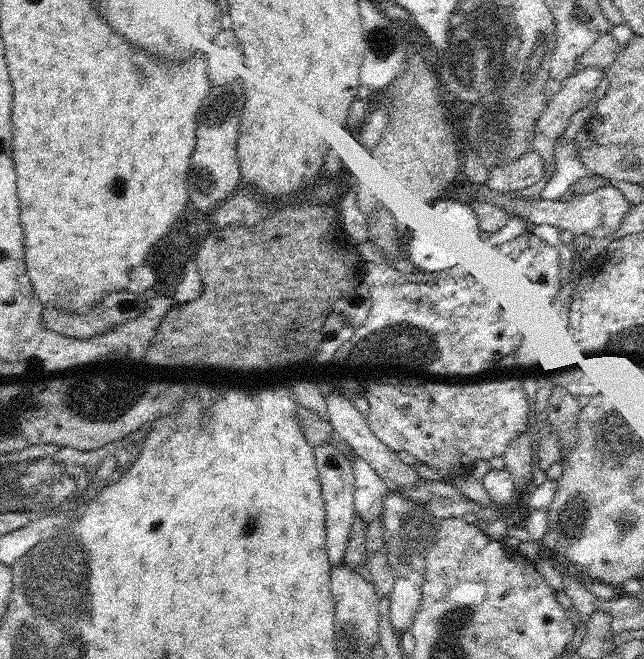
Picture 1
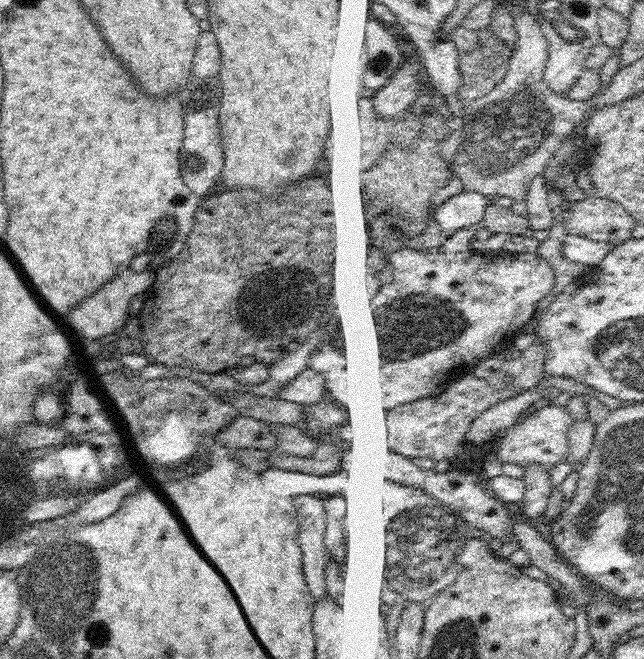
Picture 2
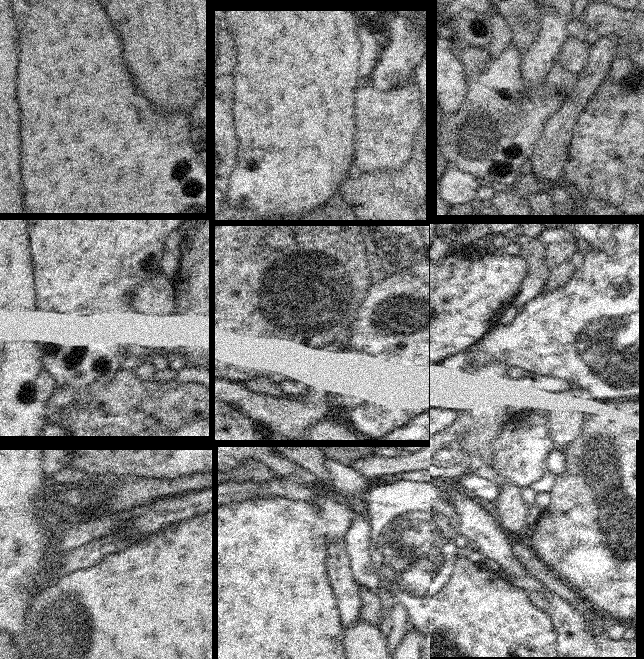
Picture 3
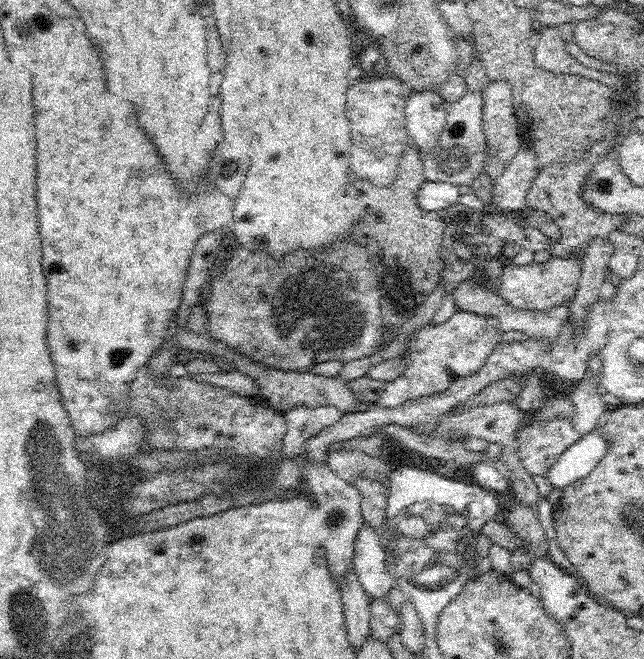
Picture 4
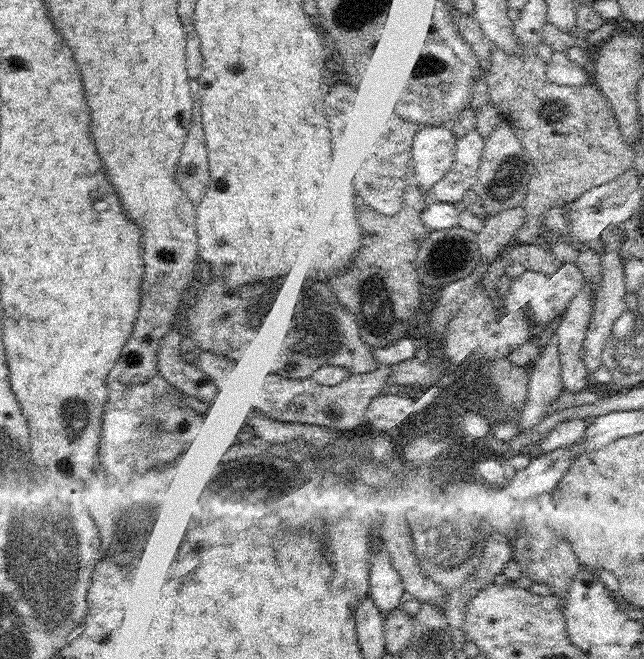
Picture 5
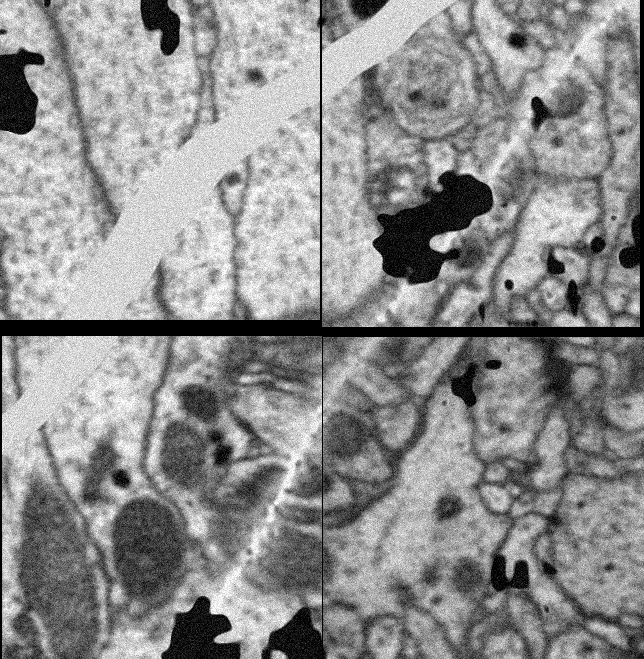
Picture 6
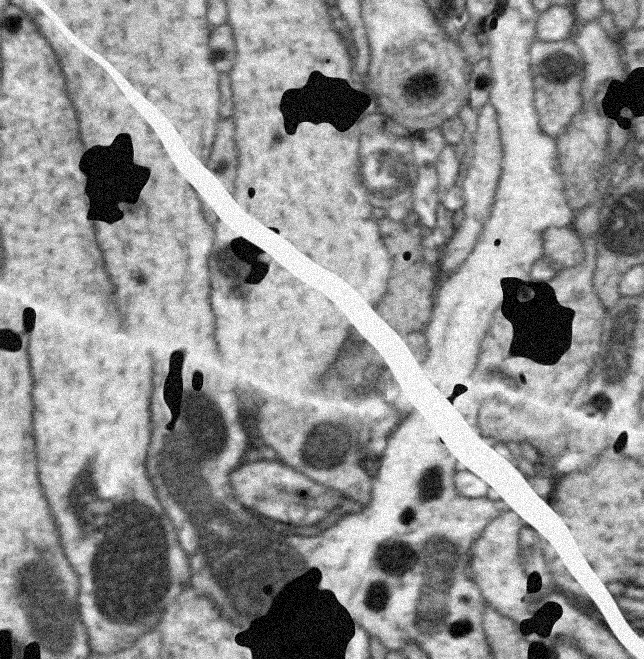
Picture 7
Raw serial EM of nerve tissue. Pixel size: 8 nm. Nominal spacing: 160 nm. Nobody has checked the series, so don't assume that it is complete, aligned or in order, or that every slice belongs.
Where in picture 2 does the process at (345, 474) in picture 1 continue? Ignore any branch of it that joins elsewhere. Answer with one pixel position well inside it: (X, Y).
(310, 508)

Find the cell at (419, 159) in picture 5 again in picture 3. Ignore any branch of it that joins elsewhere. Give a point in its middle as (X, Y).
(450, 81)

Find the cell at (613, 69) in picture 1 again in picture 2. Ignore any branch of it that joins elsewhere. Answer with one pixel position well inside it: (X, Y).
(635, 150)

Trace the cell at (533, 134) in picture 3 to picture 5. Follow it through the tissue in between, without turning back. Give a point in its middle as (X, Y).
(463, 174)

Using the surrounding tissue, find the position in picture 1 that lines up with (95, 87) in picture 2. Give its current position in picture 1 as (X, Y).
(104, 106)

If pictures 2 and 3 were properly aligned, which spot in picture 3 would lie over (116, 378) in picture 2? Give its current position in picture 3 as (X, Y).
(137, 376)

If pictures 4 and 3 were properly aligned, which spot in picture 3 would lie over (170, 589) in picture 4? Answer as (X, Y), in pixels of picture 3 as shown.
(154, 604)

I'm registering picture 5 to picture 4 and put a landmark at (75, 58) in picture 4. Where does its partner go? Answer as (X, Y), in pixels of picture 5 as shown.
(67, 69)

